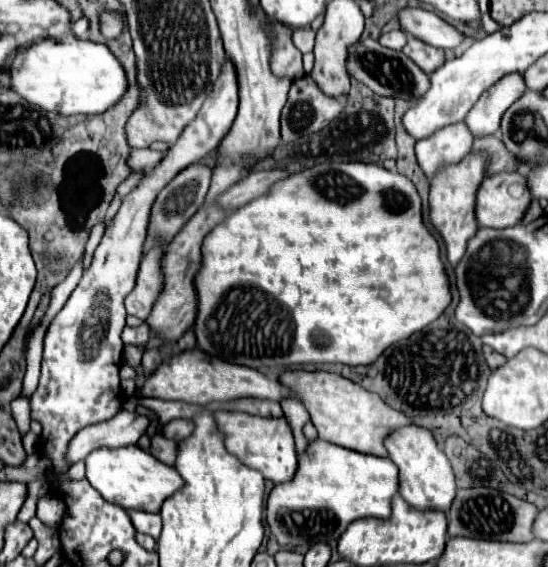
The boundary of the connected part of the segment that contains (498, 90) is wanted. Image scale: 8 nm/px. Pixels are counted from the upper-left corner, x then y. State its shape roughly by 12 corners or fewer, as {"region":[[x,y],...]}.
{"region":[[507,74],[463,120],[471,136],[497,134],[503,110],[523,94],[521,74]]}

